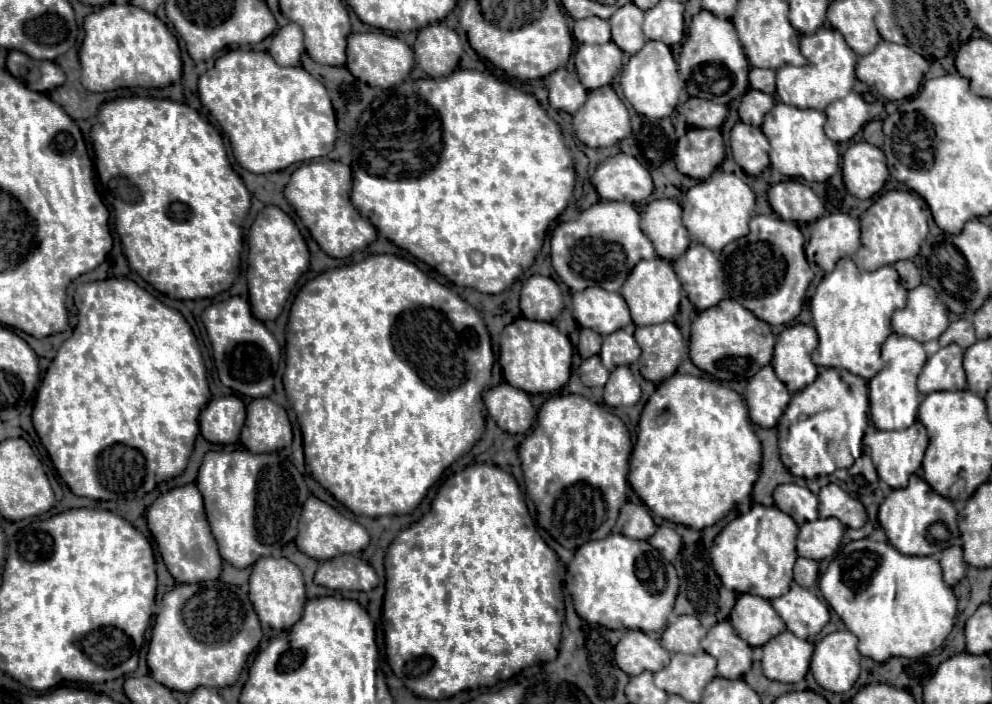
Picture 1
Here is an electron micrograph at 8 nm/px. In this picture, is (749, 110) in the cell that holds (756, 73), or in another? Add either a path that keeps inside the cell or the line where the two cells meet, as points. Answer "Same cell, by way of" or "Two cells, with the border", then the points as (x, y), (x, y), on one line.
Two cells, with the border (750, 88), (754, 88), (755, 90), (761, 92), (766, 92), (771, 96), (776, 96)

